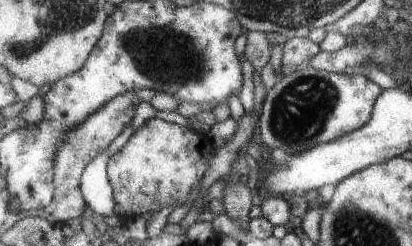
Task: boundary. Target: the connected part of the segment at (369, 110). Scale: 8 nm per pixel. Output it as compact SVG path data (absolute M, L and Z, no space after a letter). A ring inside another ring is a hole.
M309 66L294 73L281 75L278 83L268 90L265 108L258 123L264 146L270 150L281 148L288 155L295 155L315 148L321 143L337 140L369 124L377 101L384 92L385 88L378 82L359 72L349 76L349 74L320 71Z

